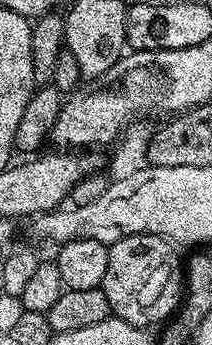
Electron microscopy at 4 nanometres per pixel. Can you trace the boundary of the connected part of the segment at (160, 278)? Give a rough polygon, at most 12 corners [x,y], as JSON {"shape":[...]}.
{"shape":[[166,237],[109,247],[114,316],[158,326],[180,308],[185,269]]}

